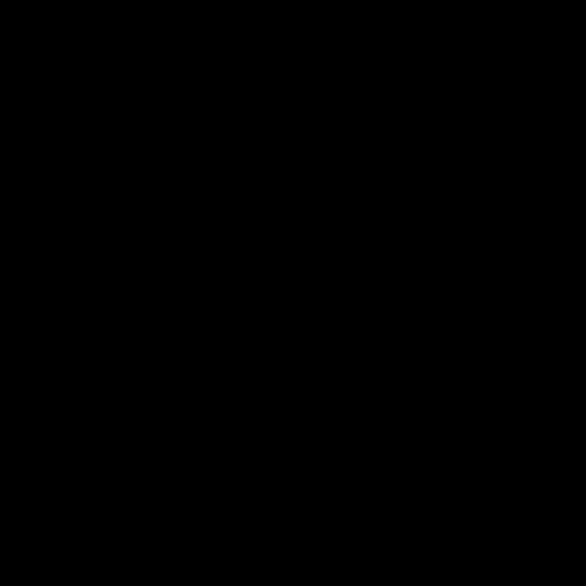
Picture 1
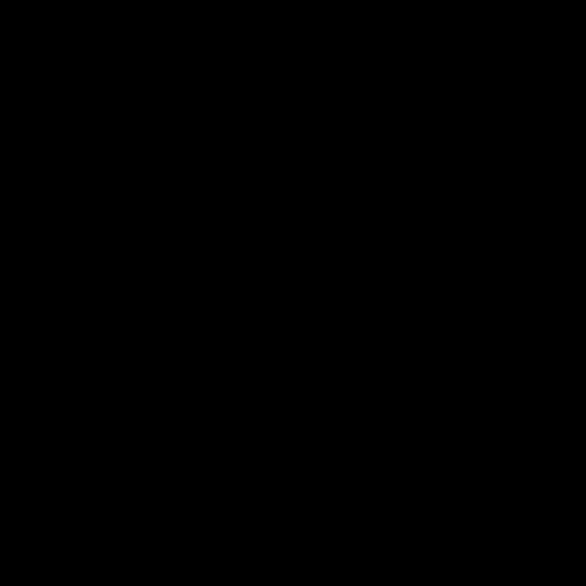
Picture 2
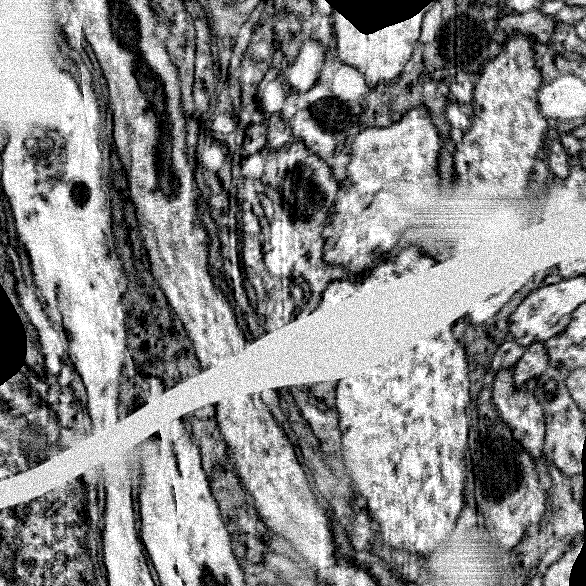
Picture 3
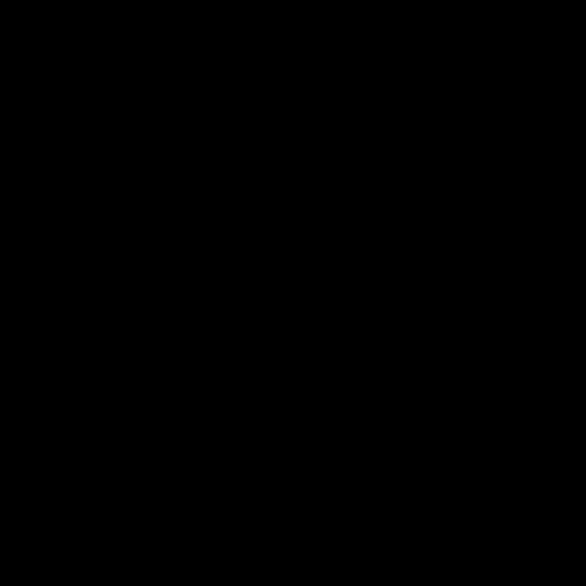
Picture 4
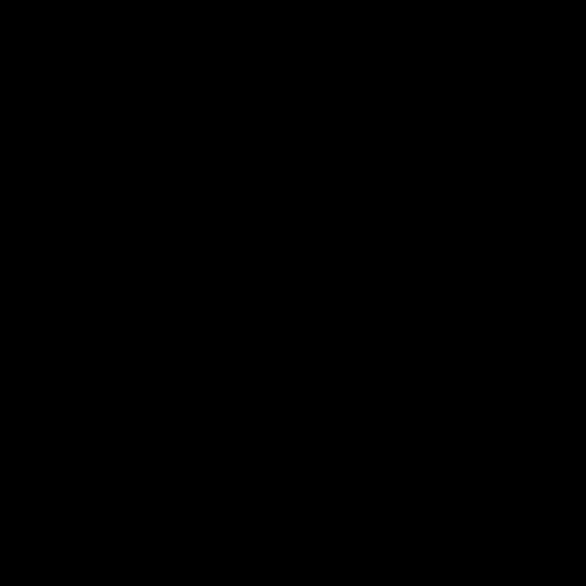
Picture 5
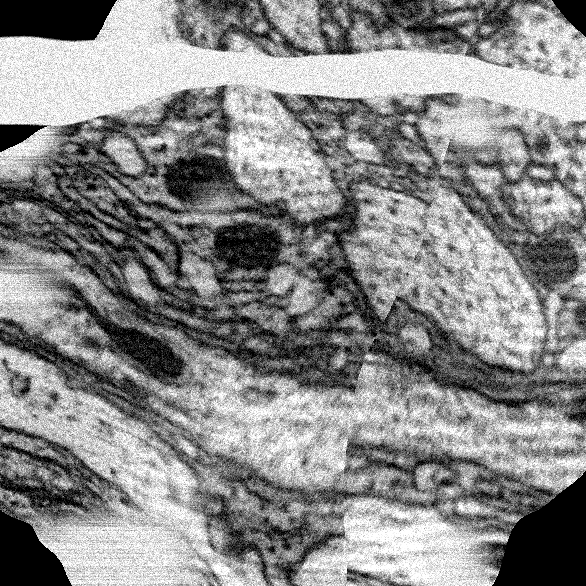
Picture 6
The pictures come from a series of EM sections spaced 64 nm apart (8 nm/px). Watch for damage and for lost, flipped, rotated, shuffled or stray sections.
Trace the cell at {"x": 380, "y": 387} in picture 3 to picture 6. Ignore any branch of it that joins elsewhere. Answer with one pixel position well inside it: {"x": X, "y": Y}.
{"x": 431, "y": 249}

